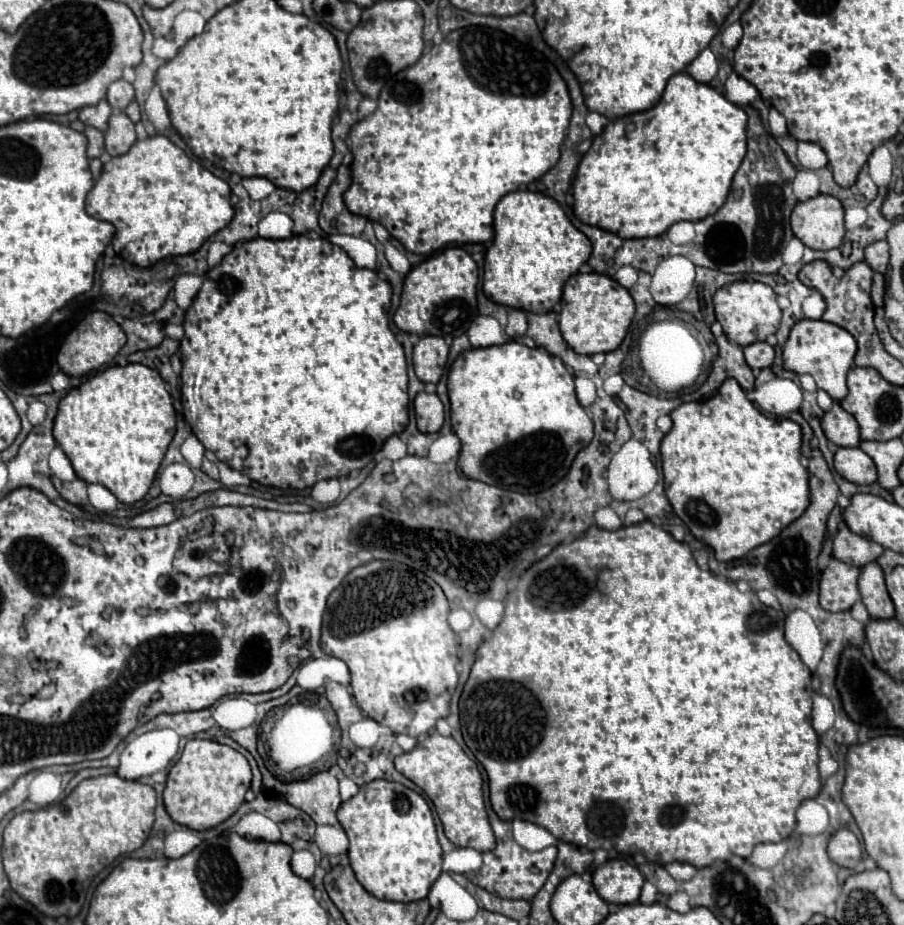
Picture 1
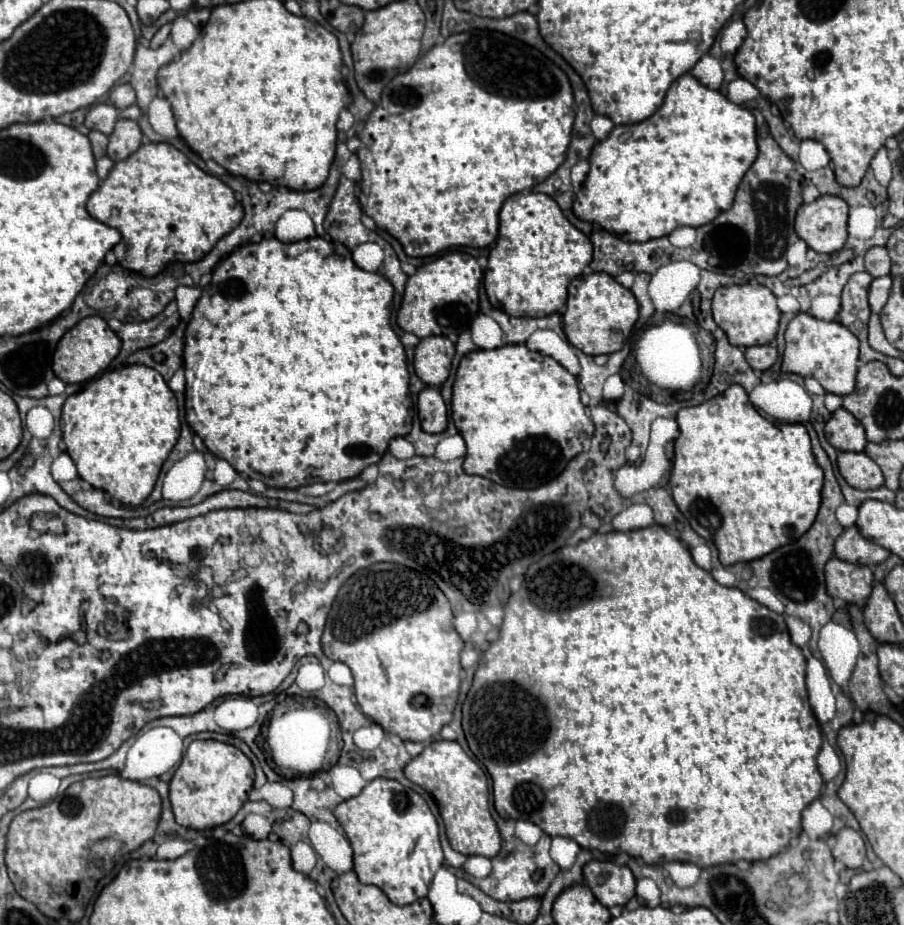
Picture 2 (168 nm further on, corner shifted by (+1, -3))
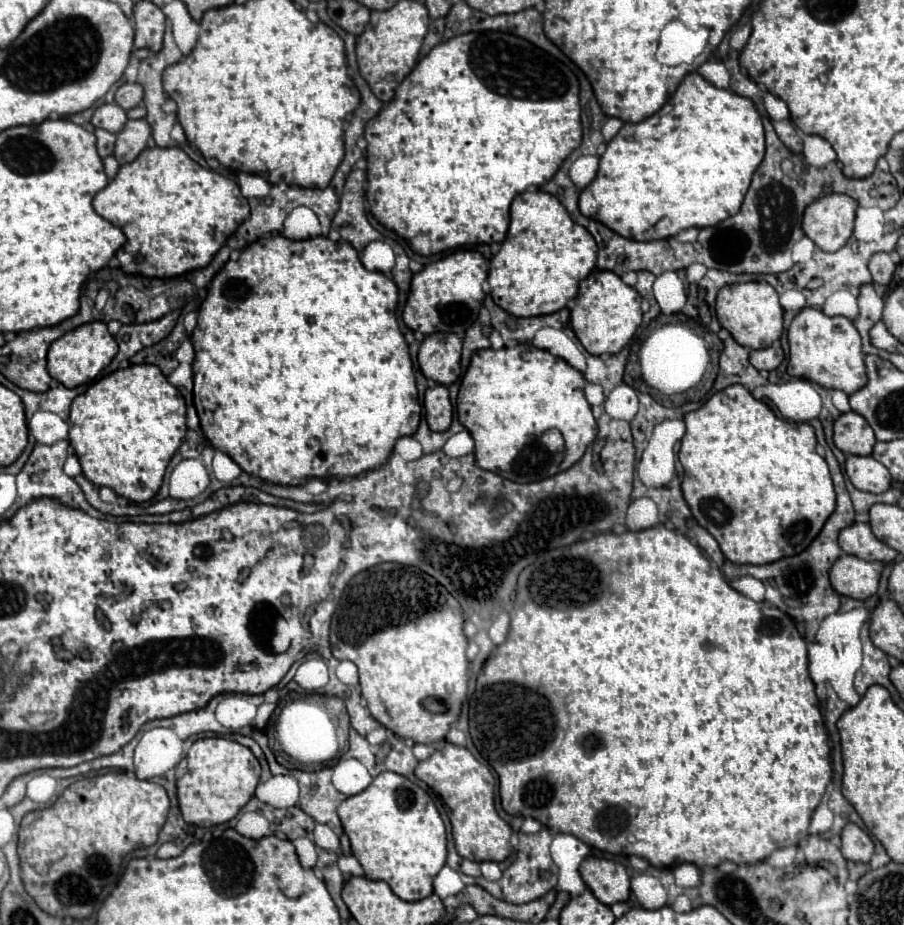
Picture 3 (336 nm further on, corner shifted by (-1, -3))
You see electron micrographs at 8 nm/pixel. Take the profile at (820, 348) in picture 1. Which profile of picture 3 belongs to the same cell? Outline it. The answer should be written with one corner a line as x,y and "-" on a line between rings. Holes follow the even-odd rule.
804,308
788,328
790,362
788,374
804,380
812,380
828,390
842,390
846,394
858,392
866,382
864,354
860,346
860,334
854,324
844,316
824,316
822,310

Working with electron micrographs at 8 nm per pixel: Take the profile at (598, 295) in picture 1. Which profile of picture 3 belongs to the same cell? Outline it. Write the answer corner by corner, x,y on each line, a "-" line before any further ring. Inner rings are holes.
594,270
588,274
588,278
580,280
576,306
570,312
572,330
590,354
616,354
632,340
636,328
642,322
640,302
640,294
632,286
626,286
620,276
614,272

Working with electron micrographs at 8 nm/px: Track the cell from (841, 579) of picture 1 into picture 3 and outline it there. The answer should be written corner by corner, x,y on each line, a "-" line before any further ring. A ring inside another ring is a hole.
842,554
830,570
830,582
838,594
866,600
876,594
882,568
882,562
866,562
856,556

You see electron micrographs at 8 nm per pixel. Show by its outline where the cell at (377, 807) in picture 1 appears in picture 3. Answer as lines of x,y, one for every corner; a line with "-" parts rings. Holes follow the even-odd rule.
382,772
362,794
346,798
338,806
338,816
366,878
386,882
406,902
432,894
432,880
446,864
446,830
432,798
418,784

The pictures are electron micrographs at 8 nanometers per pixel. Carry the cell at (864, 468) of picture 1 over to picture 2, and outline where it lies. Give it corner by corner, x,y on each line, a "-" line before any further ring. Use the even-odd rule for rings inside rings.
838,452
838,470
858,490
872,490
884,484
880,466
864,452

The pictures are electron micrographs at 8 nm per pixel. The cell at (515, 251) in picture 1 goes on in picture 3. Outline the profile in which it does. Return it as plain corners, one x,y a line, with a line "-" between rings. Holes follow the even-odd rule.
536,190
522,192
510,206
506,240
490,260
488,284
492,300
516,318
552,314
578,294
578,282
596,264
596,242
592,234
572,222
556,196

